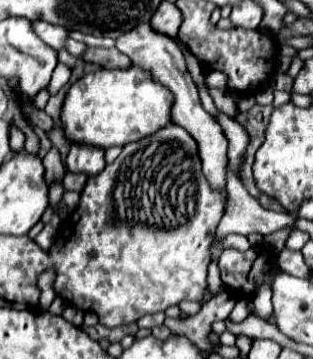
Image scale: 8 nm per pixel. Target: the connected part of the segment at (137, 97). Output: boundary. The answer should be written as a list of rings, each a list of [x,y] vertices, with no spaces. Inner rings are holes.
[[[100,68],[74,82],[62,106],[62,124],[72,142],[82,140],[98,148],[124,146],[142,140],[172,122],[174,96],[160,82],[152,80],[142,68]]]

